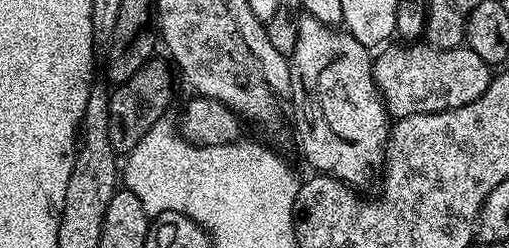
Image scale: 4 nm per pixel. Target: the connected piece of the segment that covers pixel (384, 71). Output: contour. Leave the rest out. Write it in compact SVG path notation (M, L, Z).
M414 41L409 45L402 45L406 47L390 47L391 45L386 45L377 52L379 55L375 54L372 59L372 64L374 66L374 80L378 86L378 93L382 97L383 103L386 104L386 110L395 120L407 119L410 115L431 115L434 111L446 111L447 109L456 109L460 105L468 105L472 101L476 101L481 97L484 92L488 89L490 80L492 78L492 67L491 64L480 61L479 55L477 53L472 53L472 49L468 46L460 46L456 49L448 49L447 51L441 51L435 47L428 46L424 41Z

